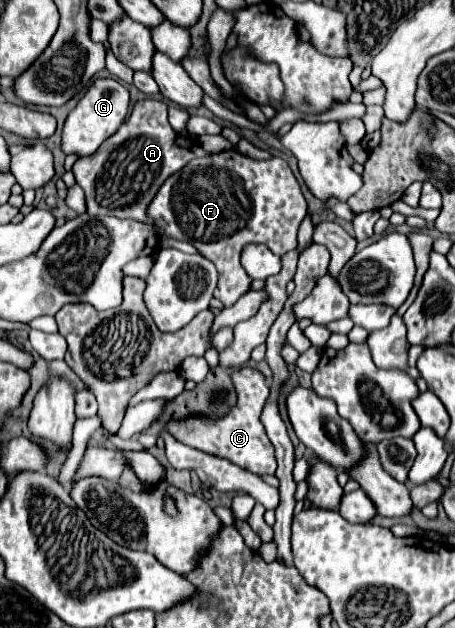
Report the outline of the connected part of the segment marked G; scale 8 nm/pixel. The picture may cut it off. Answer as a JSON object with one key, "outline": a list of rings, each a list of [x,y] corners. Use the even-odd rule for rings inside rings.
{"outline":[[[99,78],[95,80],[85,96],[79,100],[77,108],[67,116],[63,124],[63,134],[61,134],[61,150],[65,154],[77,154],[79,158],[95,154],[95,150],[117,132],[117,128],[123,124],[127,116],[127,106],[129,106],[129,92],[123,84],[119,84],[113,78]]]}

